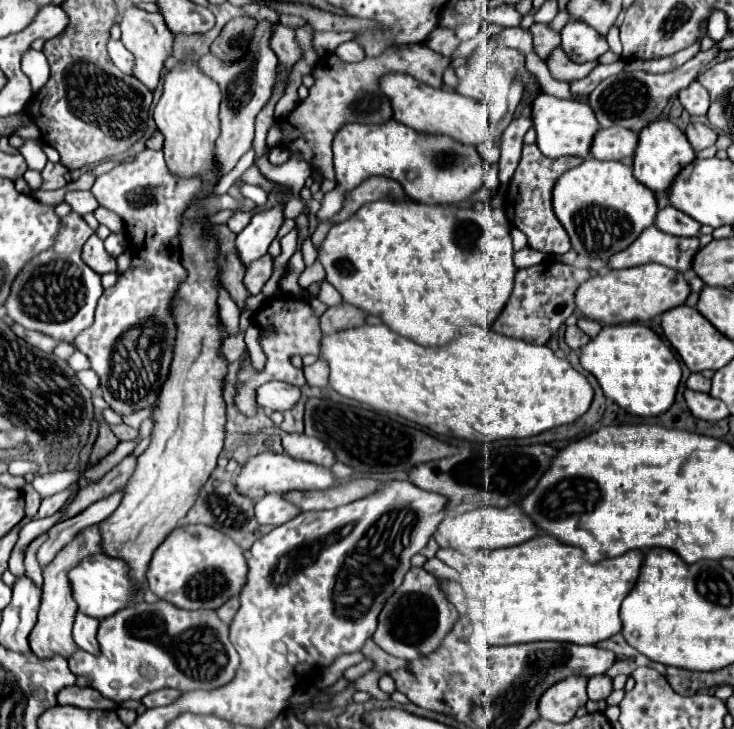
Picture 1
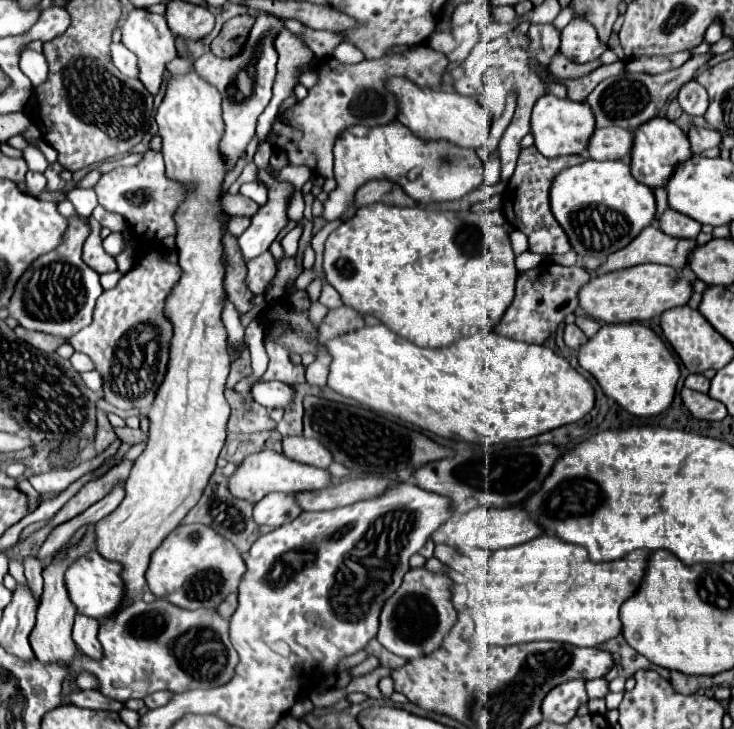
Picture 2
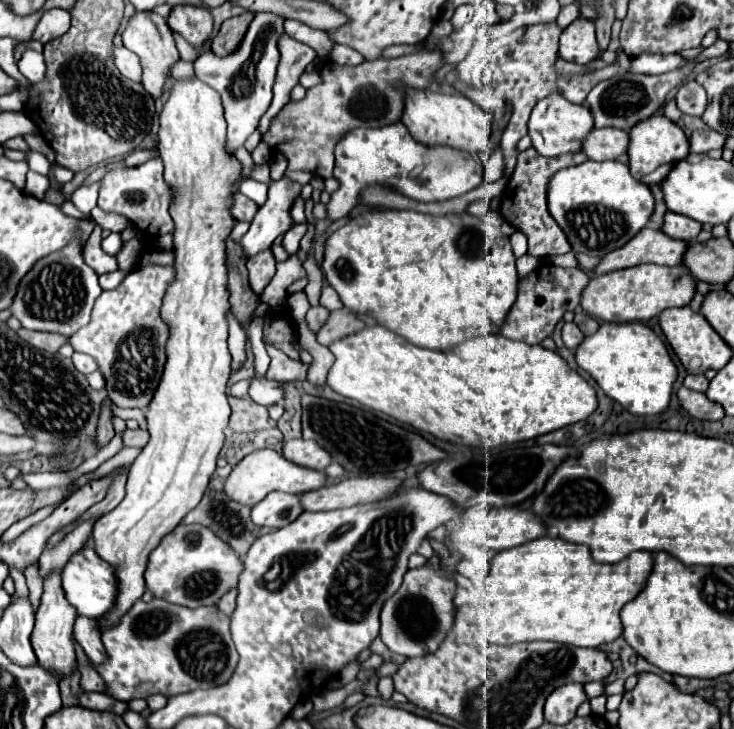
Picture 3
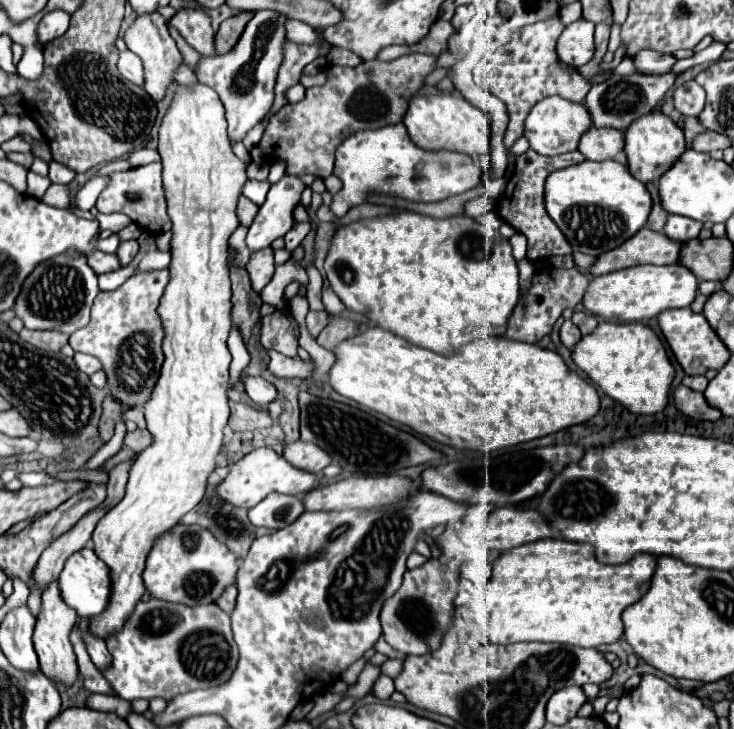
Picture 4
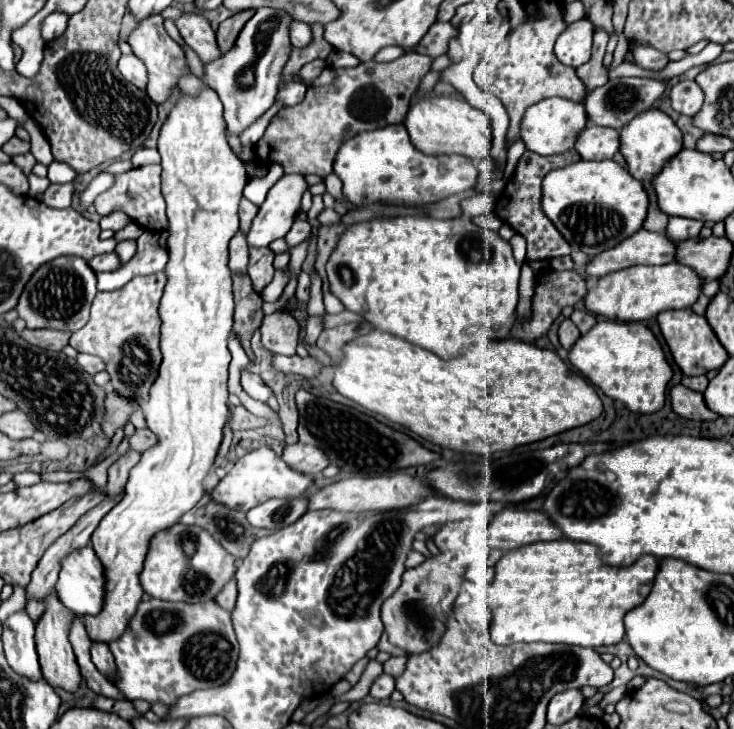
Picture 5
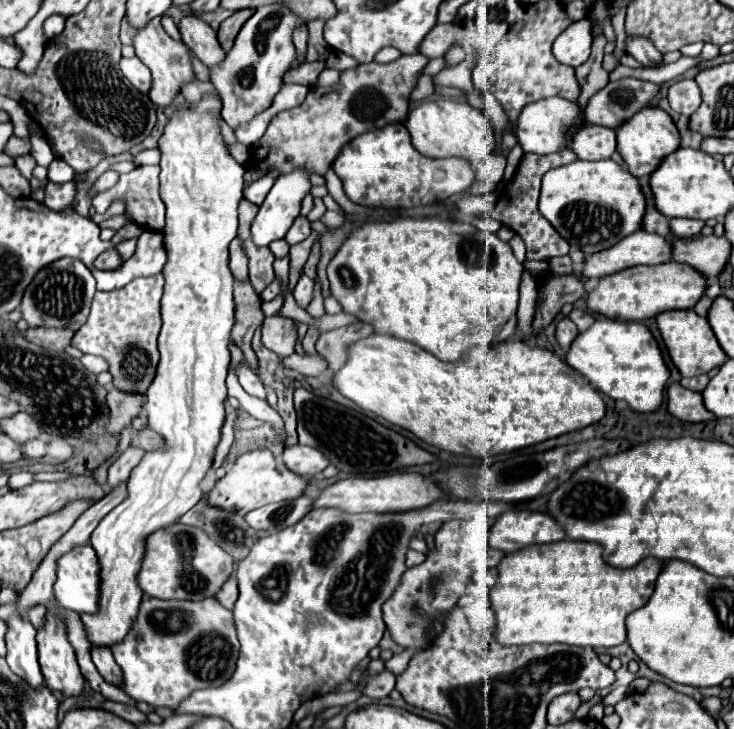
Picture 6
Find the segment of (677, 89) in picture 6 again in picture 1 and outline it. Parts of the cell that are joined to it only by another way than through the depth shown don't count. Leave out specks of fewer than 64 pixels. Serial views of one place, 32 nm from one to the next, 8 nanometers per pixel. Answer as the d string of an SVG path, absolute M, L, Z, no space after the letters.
M692 82L688 88L684 88L678 94L682 106L692 114L692 116L704 116L710 108L710 94L706 92L704 86L700 86L698 82Z

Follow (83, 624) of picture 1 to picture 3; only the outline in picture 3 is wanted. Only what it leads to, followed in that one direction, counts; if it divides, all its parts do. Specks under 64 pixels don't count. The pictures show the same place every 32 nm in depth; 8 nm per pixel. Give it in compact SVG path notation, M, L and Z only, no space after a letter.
M78 616L74 624L74 640L84 648L86 656L94 662L100 664L106 658L100 634L98 634L98 622L86 616Z

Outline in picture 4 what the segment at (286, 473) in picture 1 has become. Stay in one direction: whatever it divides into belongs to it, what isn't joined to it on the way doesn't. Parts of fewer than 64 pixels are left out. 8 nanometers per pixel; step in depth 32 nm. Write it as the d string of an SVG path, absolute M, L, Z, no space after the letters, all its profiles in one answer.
M258 448L258 450L250 452L250 454L246 454L242 460L238 460L230 468L230 474L218 486L218 494L220 494L220 498L224 498L224 500L228 500L228 502L232 502L236 506L252 508L272 492L302 496L302 494L306 494L306 492L310 492L310 490L314 490L318 486L320 486L320 476L318 474L308 472L308 470L300 470L300 468L288 464L272 448Z

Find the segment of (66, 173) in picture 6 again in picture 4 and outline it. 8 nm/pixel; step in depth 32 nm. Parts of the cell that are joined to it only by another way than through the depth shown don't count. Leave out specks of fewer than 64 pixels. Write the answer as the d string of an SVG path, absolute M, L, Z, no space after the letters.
M54 160L49 163L48 177L52 183L68 184L74 179L75 175L76 173L74 171L63 164Z

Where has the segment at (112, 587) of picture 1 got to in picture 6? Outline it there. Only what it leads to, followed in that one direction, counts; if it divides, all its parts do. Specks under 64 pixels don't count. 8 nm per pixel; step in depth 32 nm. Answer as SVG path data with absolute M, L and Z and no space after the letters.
M90 544L72 548L58 560L54 598L78 614L94 614L100 608L100 564Z

